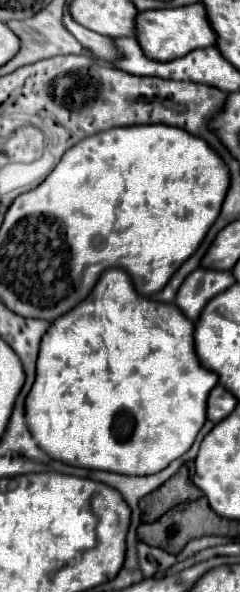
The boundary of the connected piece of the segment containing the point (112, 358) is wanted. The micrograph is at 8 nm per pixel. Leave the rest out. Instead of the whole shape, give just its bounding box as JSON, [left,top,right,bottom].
[24,270,218,474]

